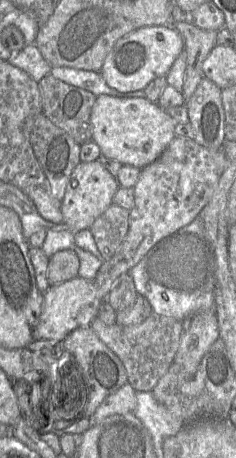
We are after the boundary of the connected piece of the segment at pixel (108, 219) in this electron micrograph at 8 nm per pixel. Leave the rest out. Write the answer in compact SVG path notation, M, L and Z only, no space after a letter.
M111 204L91 225L90 232L103 261L110 259L122 245L129 230L129 213Z

